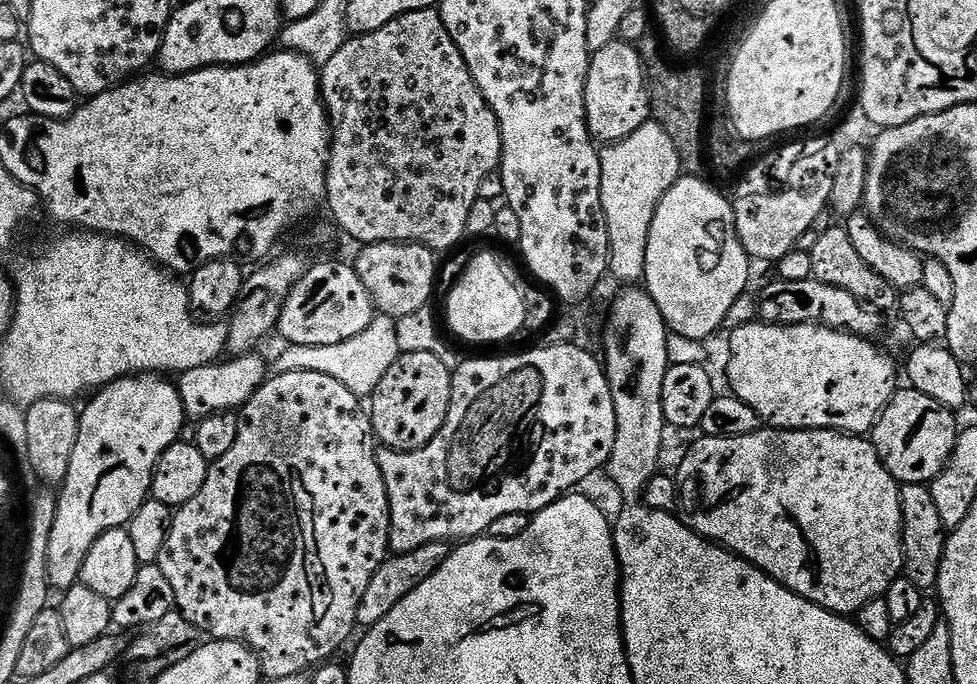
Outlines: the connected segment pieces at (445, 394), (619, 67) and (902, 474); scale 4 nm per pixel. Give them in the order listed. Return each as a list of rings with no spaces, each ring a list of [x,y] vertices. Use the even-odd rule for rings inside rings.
[[[401,351],[397,360],[390,366],[380,385],[377,386],[374,399],[371,401],[373,402],[372,412],[376,415],[376,428],[380,431],[381,438],[388,443],[385,445],[403,446],[411,450],[430,443],[438,434],[438,430],[442,430],[452,401],[453,369],[450,364],[448,368],[446,361],[444,356],[436,356],[434,353]]]
[[[613,42],[600,49],[597,52],[591,53],[588,61],[588,76],[584,79],[584,119],[587,123],[589,133],[593,141],[601,142],[600,140],[608,140],[604,142],[615,142],[617,140],[624,140],[630,134],[634,134],[634,130],[638,130],[638,126],[649,123],[650,111],[648,102],[649,85],[646,83],[646,69],[635,47],[628,42]]]
[[[917,390],[897,391],[888,401],[870,439],[880,461],[897,482],[927,485],[944,469],[958,435],[958,428],[952,425],[952,416],[953,413],[937,404],[934,398]]]

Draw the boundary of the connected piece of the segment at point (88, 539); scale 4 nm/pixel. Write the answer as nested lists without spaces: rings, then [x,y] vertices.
[[[128,376],[115,381],[107,390],[96,394],[101,396],[94,397],[88,409],[83,409],[80,433],[70,454],[68,473],[58,492],[57,516],[54,518],[53,533],[48,539],[48,575],[53,585],[68,586],[79,577],[80,567],[94,541],[115,527],[114,515],[130,518],[144,505],[152,486],[156,461],[171,444],[177,443],[179,436],[176,435],[186,424],[184,401],[180,398],[177,385],[160,380],[164,378],[142,379],[140,376]]]

